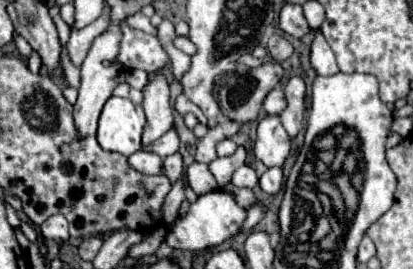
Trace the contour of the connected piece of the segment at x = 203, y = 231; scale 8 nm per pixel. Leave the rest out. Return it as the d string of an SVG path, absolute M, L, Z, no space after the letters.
M212 190L208 194L198 196L198 200L190 204L190 210L184 216L176 218L174 226L166 232L164 242L178 250L190 250L190 252L206 250L206 248L218 246L218 244L230 240L232 236L236 236L242 230L244 220L246 220L246 210L242 206L238 206L238 202L234 200L234 196L230 192Z

